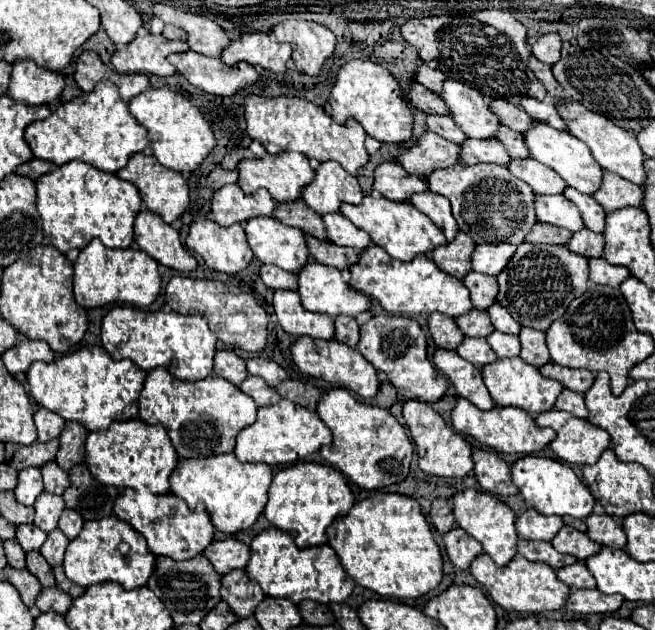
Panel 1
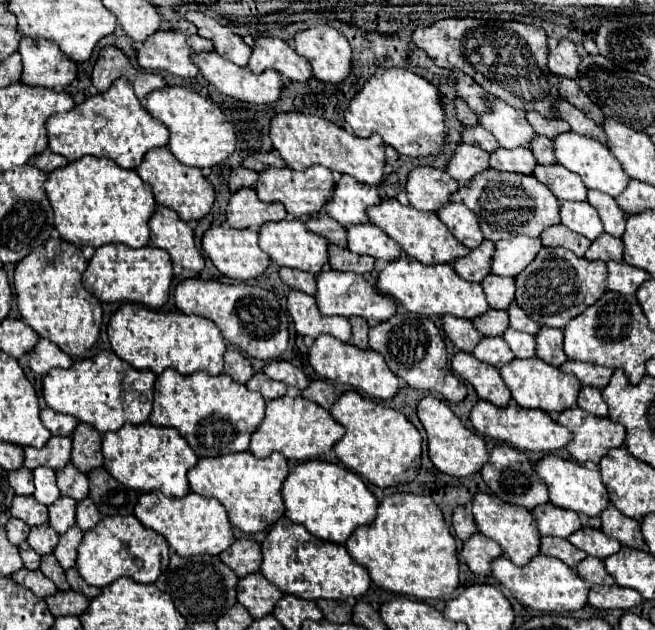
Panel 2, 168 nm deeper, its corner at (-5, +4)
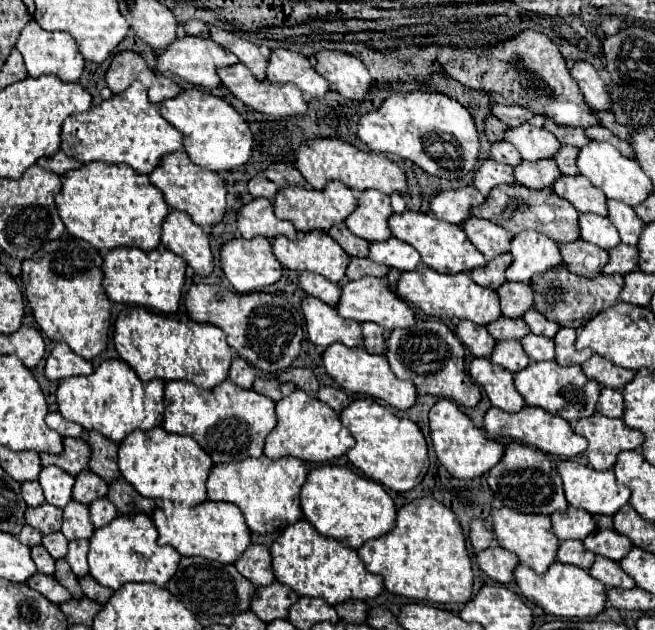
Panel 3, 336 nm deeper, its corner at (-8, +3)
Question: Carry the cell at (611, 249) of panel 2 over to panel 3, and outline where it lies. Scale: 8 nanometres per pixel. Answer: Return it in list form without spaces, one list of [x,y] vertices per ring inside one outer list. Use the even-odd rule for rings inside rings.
[[[618,244],[614,250],[610,250],[610,262],[602,270],[606,276],[608,274],[630,274],[632,270],[638,270],[638,248],[636,246],[626,246]]]

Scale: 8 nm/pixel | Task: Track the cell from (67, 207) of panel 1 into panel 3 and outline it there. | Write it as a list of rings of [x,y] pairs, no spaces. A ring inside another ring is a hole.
[[[90,162],[78,170],[66,172],[62,180],[64,186],[56,196],[56,206],[72,236],[86,240],[102,252],[118,246],[154,250],[160,244],[162,222],[170,210],[162,192],[148,180],[148,176],[122,164]]]

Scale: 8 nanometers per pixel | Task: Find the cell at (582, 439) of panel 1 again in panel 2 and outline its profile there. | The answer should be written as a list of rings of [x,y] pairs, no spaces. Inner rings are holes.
[[[571,407],[565,413],[559,413],[557,423],[573,433],[567,451],[579,463],[599,463],[599,459],[607,455],[609,449],[621,447],[625,441],[623,425],[613,423],[607,417],[595,417],[579,407]]]

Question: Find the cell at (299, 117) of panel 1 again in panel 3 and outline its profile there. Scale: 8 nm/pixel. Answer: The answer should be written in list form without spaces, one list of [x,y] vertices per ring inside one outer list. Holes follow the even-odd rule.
[[[316,138],[310,140],[308,144],[302,144],[298,154],[296,154],[296,168],[302,172],[306,182],[320,190],[326,186],[330,180],[338,180],[348,188],[354,190],[380,190],[384,194],[406,194],[408,182],[404,170],[388,160],[384,154],[374,154],[374,152],[360,152],[352,144],[340,142],[340,140],[326,140],[326,138]]]

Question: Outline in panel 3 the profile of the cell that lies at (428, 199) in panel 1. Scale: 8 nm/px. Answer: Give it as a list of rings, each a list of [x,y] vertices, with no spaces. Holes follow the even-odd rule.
[[[470,218],[468,222],[464,222],[462,228],[464,228],[468,240],[486,256],[486,260],[492,260],[500,254],[510,252],[510,242],[512,242],[514,234],[492,224],[490,220]]]

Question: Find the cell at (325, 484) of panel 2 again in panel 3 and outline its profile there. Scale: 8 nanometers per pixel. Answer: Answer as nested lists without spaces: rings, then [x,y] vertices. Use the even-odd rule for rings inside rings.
[[[318,466],[310,470],[300,492],[304,518],[328,538],[336,538],[352,548],[360,548],[366,540],[380,538],[396,526],[396,504],[382,484],[358,476],[346,466]]]

